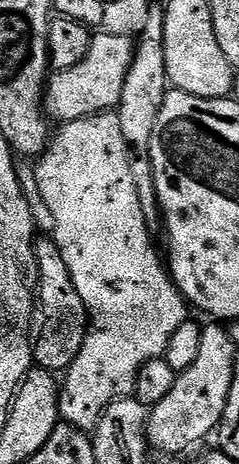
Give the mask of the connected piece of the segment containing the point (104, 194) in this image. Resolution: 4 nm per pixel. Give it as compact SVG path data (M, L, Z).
M116 114L92 115L66 123L60 130L58 135L56 132L50 138L49 146L36 160L35 168L40 192L55 217L51 238L67 264L67 273L71 273L75 289L79 289L79 297L83 297L89 328L85 332L83 349L79 349L79 357L75 357L69 370L64 372L59 409L64 422L92 433L107 405L132 396L139 369L143 369L147 361L164 356L167 341L171 341L175 329L190 318L191 307L185 302L181 290L173 284L162 256L161 259L157 256L154 236L139 206L131 165L127 165L127 145Z

